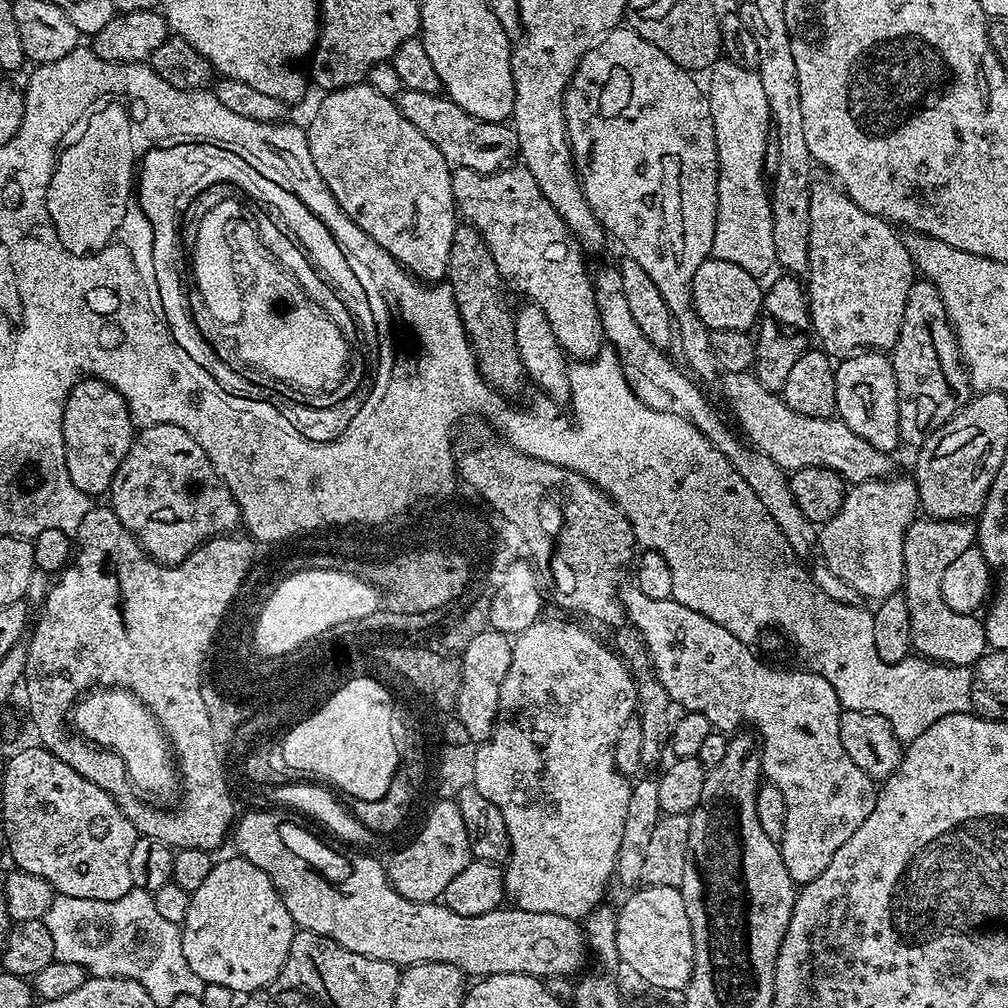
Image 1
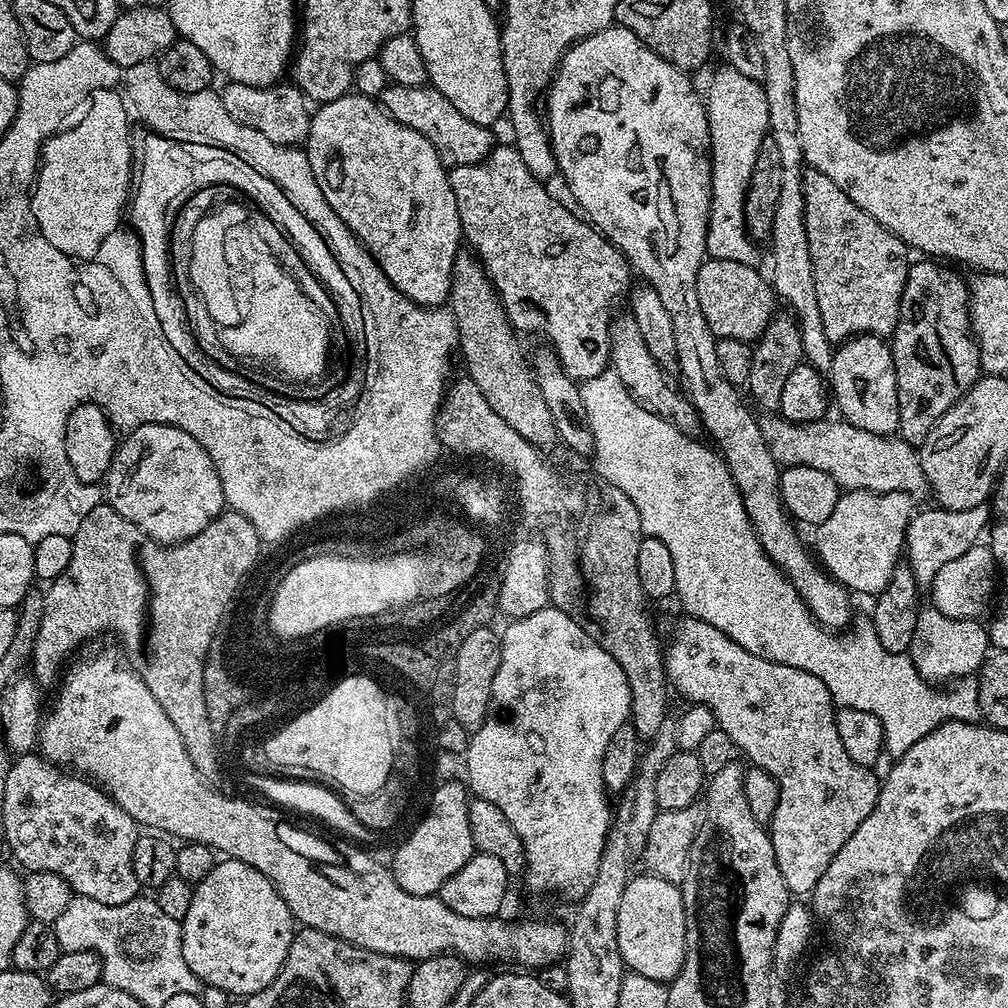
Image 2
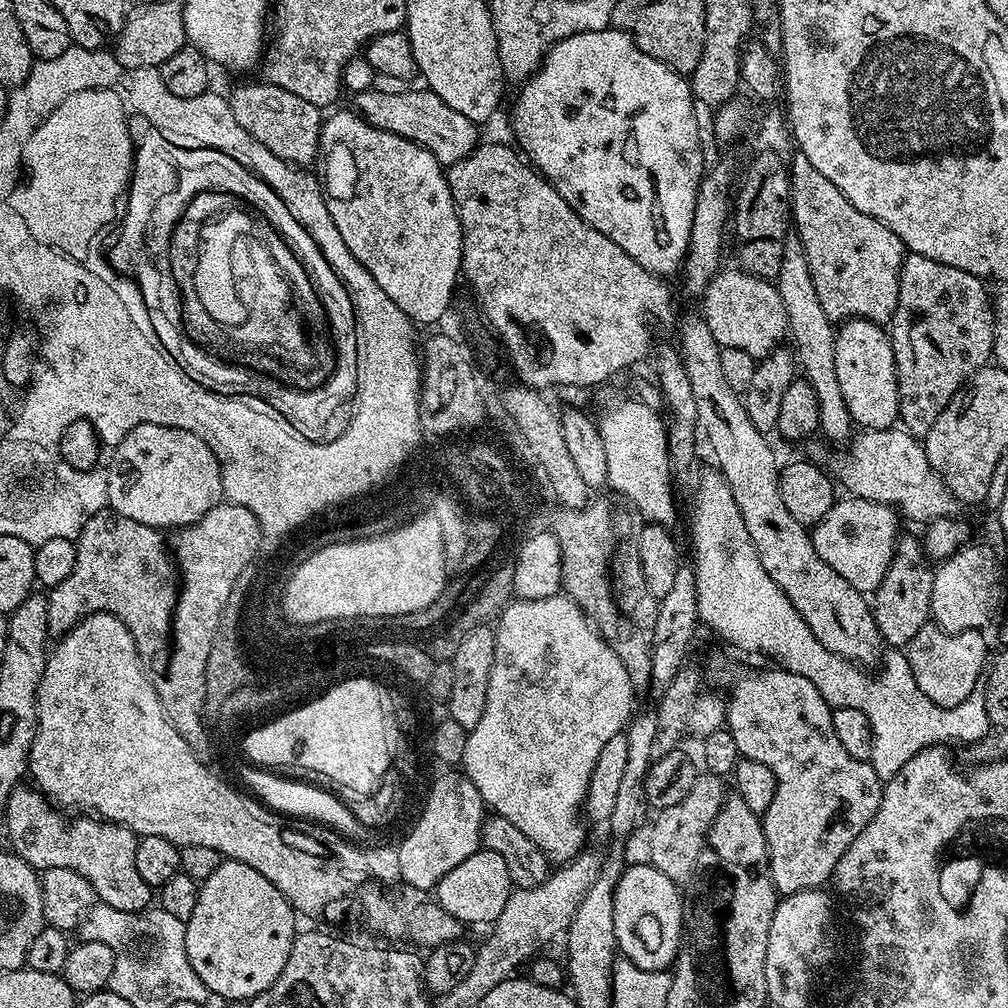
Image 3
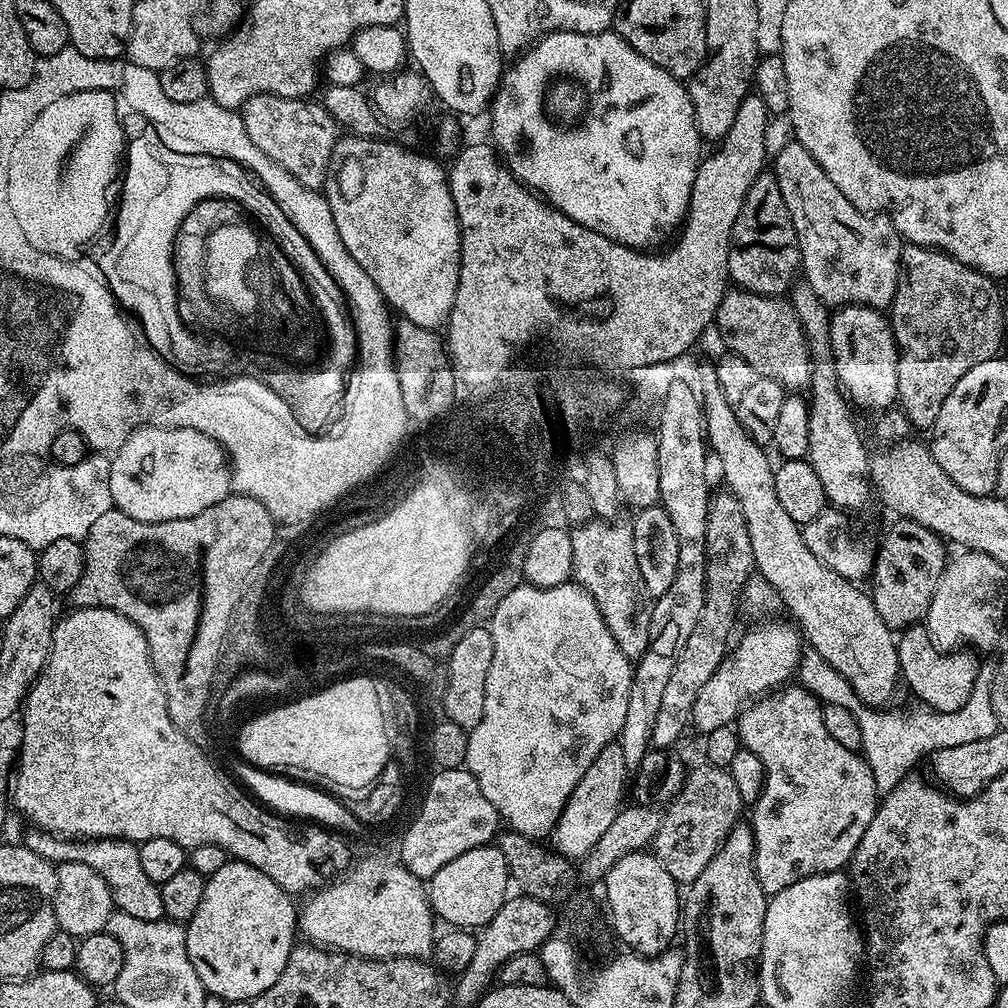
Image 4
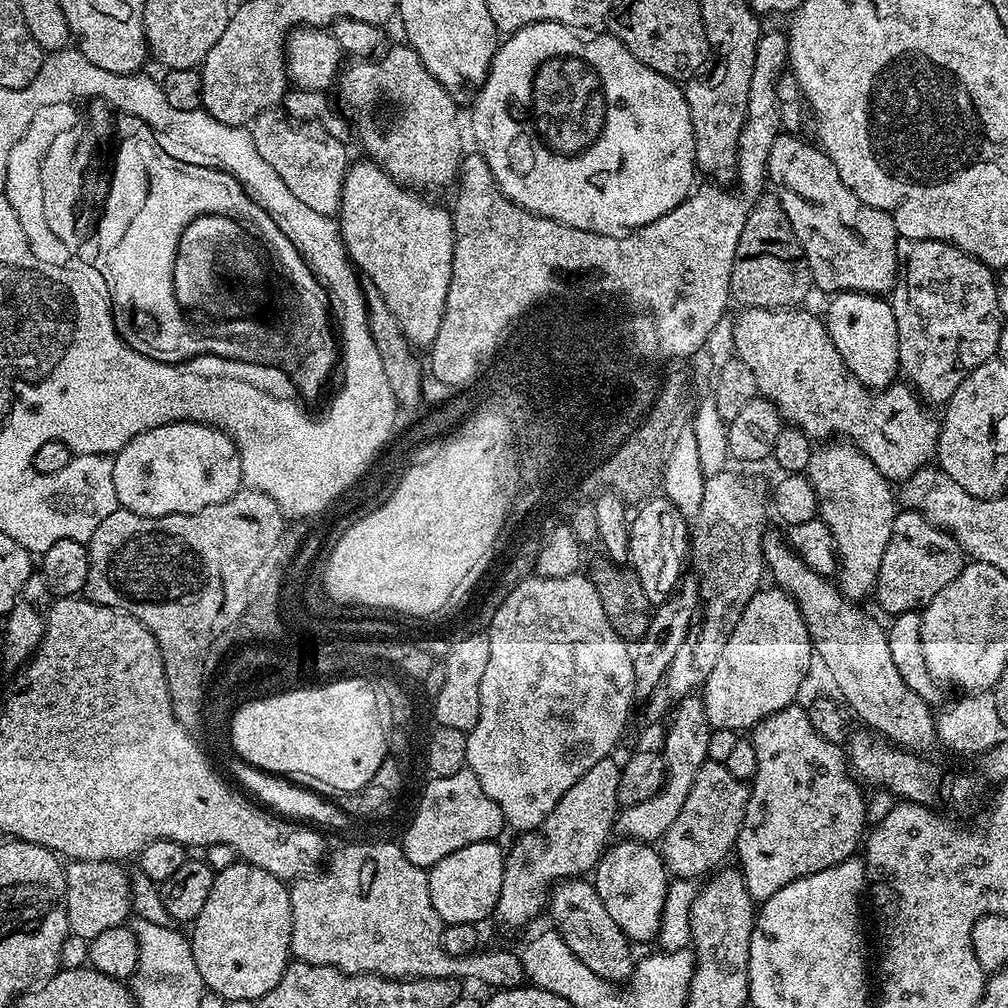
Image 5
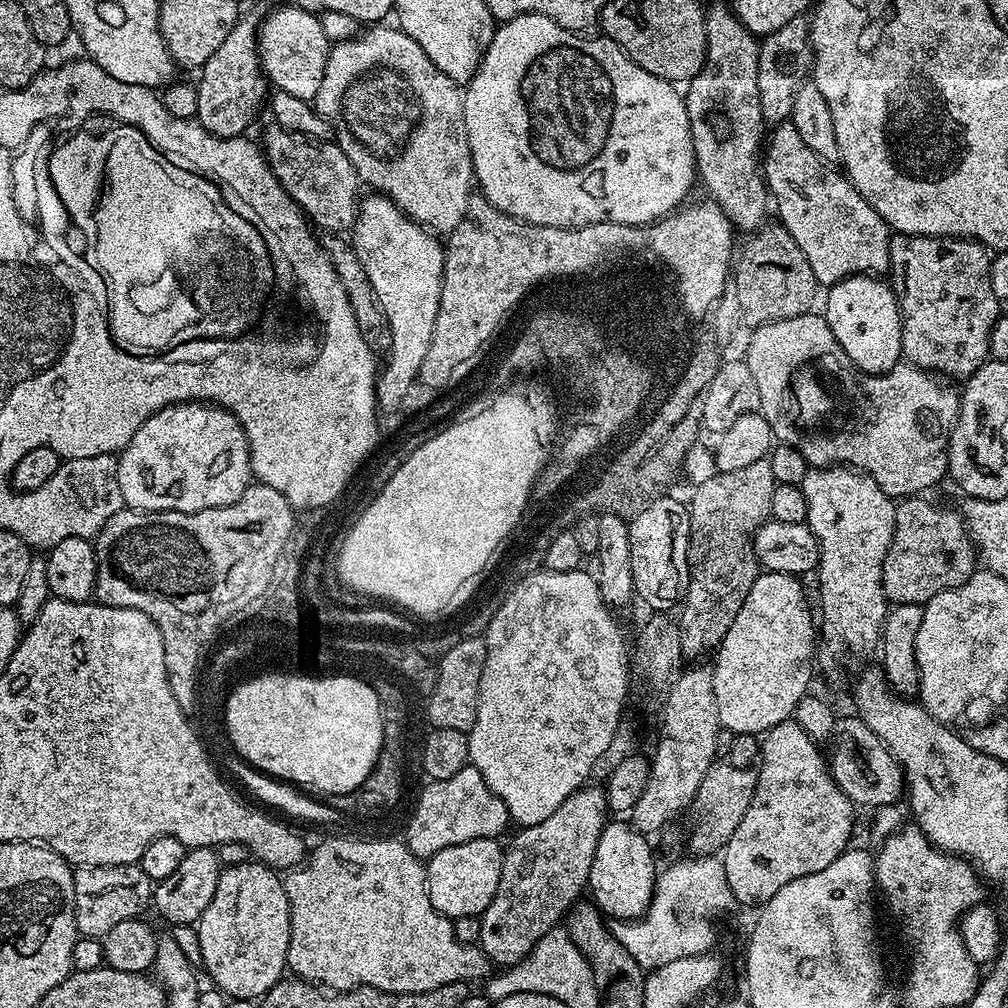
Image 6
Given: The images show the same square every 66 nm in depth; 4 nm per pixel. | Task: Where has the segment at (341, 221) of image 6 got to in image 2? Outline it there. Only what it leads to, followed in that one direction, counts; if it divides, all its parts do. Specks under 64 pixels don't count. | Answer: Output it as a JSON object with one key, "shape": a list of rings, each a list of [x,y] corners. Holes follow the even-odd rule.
{"shape":[[[231,82],[225,85],[224,92],[219,93],[219,98],[222,106],[226,106],[226,114],[230,114],[234,122],[238,122],[243,128],[253,128],[272,146],[300,146],[307,141],[312,125],[312,112],[307,108],[309,105],[306,103],[306,97],[299,88],[288,82],[273,84],[271,88]]]}

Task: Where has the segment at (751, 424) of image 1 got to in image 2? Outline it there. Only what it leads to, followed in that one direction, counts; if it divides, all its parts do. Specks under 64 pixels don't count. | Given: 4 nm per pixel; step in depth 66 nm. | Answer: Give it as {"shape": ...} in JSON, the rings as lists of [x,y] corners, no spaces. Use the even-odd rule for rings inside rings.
{"shape":[[[768,414],[759,423],[770,454],[781,466],[814,466],[814,470],[826,470],[842,490],[853,492],[907,492],[913,498],[928,492],[920,454],[913,445],[899,435],[875,436],[870,430],[858,430],[858,426],[843,418],[832,419],[795,424],[779,414]]]}

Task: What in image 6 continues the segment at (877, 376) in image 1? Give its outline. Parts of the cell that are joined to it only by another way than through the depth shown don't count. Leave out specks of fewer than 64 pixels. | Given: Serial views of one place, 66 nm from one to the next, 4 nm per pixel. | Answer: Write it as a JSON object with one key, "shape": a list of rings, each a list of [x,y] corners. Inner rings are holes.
{"shape":[[[872,274],[848,276],[845,280],[839,280],[837,284],[827,289],[828,301],[824,304],[822,315],[830,326],[834,338],[838,338],[838,346],[850,358],[854,367],[869,376],[881,376],[902,360],[902,320],[900,319],[900,307],[896,301],[896,293],[887,279],[877,278]]]}

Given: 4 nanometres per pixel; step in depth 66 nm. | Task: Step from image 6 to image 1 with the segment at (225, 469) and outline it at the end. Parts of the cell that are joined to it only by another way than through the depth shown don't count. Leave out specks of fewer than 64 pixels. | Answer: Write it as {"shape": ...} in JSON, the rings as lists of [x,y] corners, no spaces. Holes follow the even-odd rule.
{"shape":[[[149,424],[141,427],[135,433],[130,450],[126,454],[124,461],[118,466],[118,470],[112,479],[111,496],[110,506],[118,514],[122,526],[126,526],[126,530],[130,530],[130,534],[134,534],[134,538],[144,547],[145,552],[160,564],[181,564],[200,545],[205,544],[206,541],[211,540],[213,537],[231,533],[235,529],[232,527],[241,523],[240,507],[236,505],[236,499],[232,497],[232,491],[224,485],[224,481],[214,470],[210,458],[202,450],[202,446],[198,446],[198,442],[194,442],[194,438],[190,438],[190,434],[186,434],[186,430],[182,430],[173,424]]]}

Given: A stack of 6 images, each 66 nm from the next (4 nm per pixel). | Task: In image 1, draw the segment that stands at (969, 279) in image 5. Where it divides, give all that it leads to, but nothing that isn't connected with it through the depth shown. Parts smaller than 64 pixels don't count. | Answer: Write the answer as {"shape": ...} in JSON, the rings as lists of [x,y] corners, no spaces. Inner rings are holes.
{"shape":[[[923,278],[910,286],[898,342],[890,350],[898,386],[898,430],[905,445],[919,446],[934,434],[970,399],[968,369],[960,358],[960,347],[952,335],[952,324],[942,306],[938,290]]]}

